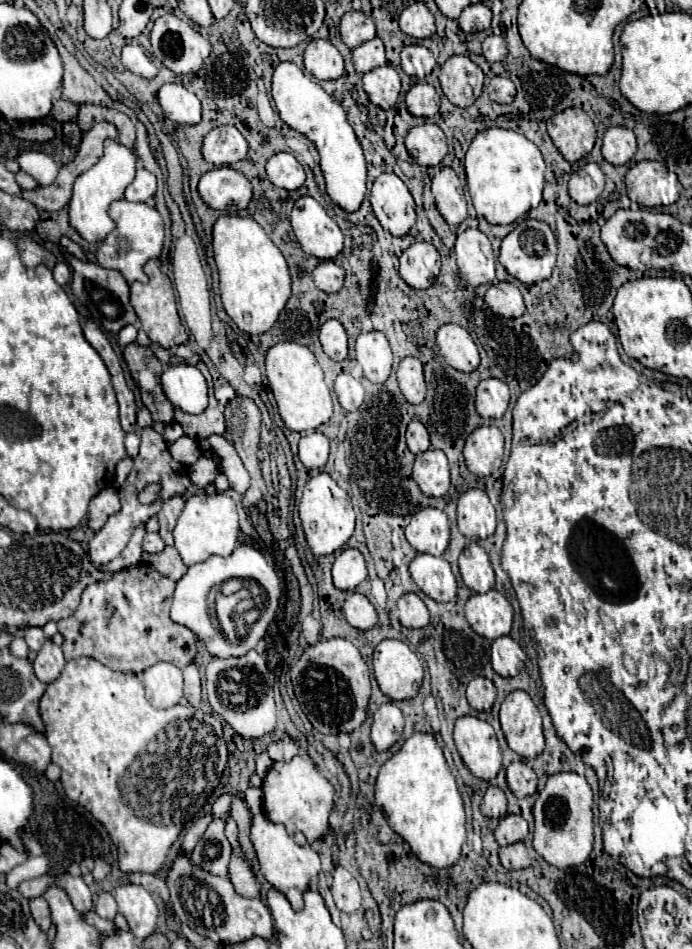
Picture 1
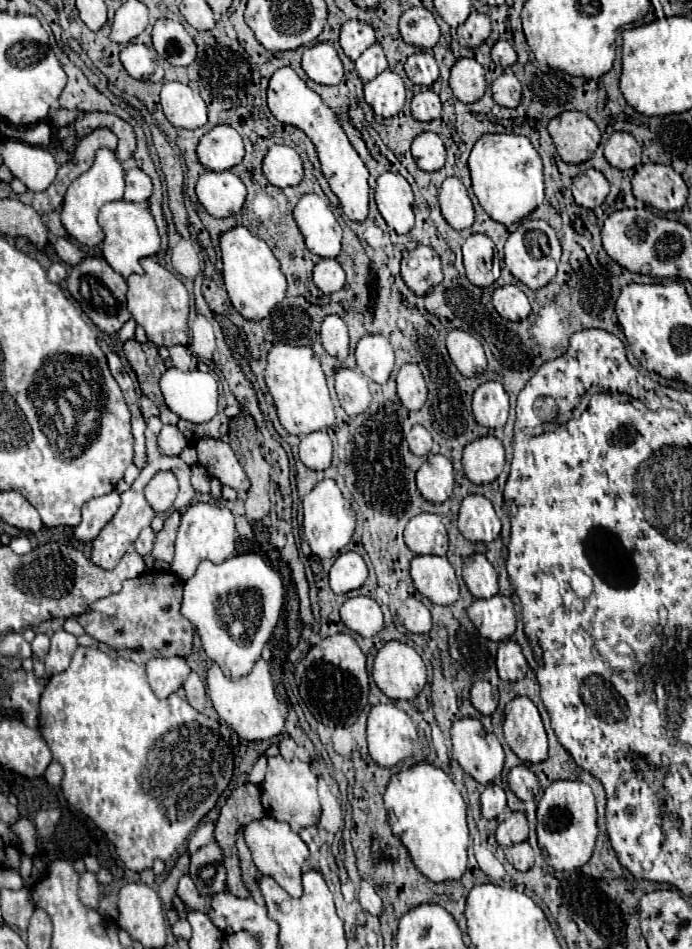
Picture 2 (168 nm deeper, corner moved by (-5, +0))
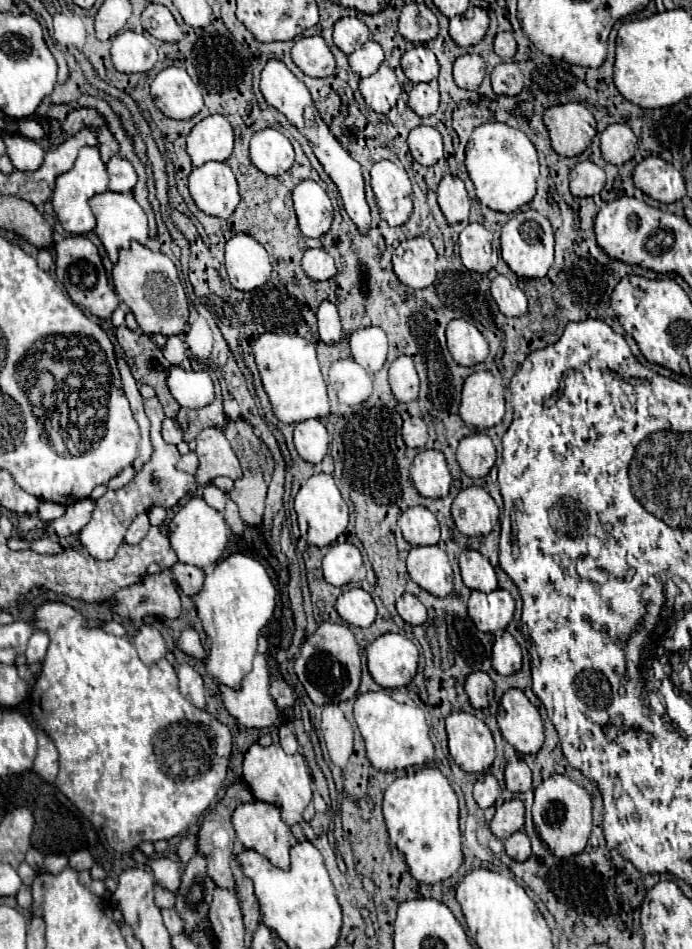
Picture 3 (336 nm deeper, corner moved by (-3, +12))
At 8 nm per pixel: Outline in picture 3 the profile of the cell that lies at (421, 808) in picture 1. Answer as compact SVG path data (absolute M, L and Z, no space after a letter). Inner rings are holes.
M423 768L415 774L395 778L385 790L383 816L389 840L403 852L415 880L423 884L443 882L463 864L457 794L437 768Z

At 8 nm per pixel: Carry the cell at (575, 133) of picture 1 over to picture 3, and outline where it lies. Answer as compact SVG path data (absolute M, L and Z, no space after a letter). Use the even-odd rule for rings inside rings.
M579 102L551 106L543 114L551 146L559 156L581 154L597 134L593 114Z

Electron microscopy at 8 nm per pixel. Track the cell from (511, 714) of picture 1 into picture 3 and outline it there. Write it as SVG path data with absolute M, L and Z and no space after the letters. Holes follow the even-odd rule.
M521 690L505 692L497 710L497 724L503 738L519 754L537 754L543 746L541 716Z

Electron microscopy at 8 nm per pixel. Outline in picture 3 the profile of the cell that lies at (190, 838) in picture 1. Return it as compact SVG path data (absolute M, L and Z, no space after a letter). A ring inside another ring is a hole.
M155 888L155 904L159 906L159 908L173 908L173 904L175 904L175 894L173 892L169 892L169 890L165 890L165 888Z

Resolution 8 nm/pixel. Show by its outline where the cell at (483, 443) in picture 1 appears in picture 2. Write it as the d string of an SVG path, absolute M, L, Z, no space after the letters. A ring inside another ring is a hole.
M481 436L463 450L463 470L473 484L493 482L505 466L505 448L495 436Z

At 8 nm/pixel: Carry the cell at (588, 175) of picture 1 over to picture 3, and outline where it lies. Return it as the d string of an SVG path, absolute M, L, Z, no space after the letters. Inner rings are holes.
M579 162L571 174L571 194L573 196L597 196L605 186L605 172L593 162Z

